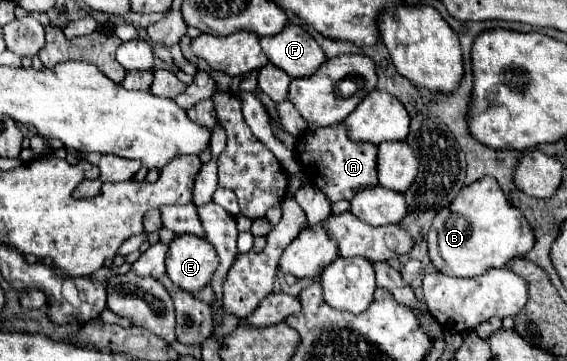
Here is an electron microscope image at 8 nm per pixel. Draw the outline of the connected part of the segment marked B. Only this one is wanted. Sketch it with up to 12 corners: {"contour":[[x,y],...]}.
{"contour":[[491,176],[435,216],[431,262],[447,276],[505,268],[535,246]]}

